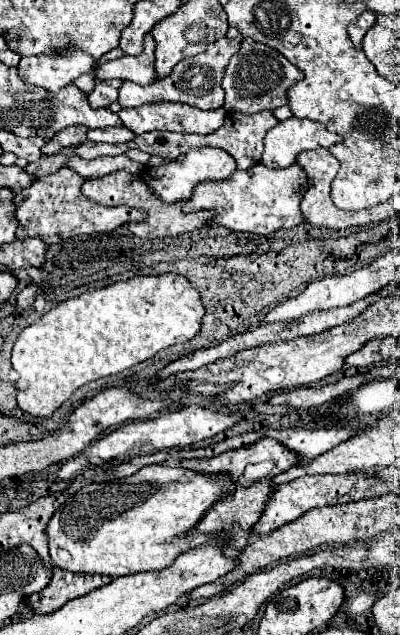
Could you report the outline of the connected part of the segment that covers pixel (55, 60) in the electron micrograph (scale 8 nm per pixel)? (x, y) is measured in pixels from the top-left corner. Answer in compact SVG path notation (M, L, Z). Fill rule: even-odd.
M66 49L66 53L22 57L18 71L20 77L30 85L44 87L48 91L60 91L82 73L88 73L92 65L94 57L84 55L80 49Z

